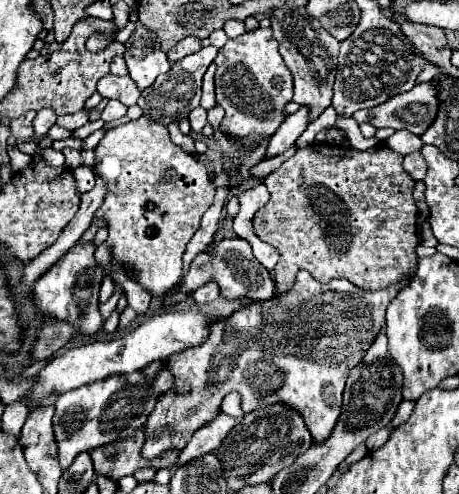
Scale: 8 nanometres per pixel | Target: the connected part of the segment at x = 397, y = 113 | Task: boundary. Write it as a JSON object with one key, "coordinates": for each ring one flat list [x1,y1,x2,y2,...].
{"coordinates":[[423,82,423,84,417,84,411,92,393,96,391,100,387,100,387,102,375,106,375,108,371,108,371,110,357,110,357,112,353,114,353,118,355,118,359,124,361,124,361,122,369,122,369,124,373,124,375,128,381,128,381,130,377,130,375,138,377,138,379,142,385,142,395,130,401,130,401,128,403,128,403,130,409,130,409,132,413,132,413,134,417,134,417,136,421,136,421,134,433,124,433,120,435,120,435,116,437,116,437,110,439,110,437,86,435,86,435,82]]}

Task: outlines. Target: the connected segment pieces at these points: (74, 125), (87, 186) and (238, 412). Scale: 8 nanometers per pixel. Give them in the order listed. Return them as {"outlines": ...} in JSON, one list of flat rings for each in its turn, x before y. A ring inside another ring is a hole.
{"outlines":[[[87,110,85,112,77,112,77,114,65,114,65,116,57,118,57,124,67,128,67,130,77,130,87,122,89,122,89,112]],[[80,166,79,168,74,169,72,172,75,176,77,189,79,192,81,192,81,194,89,192,89,190,93,189,96,179,91,167]],[[237,392,233,394,227,394,221,402,221,411,227,414,227,416,233,416,233,418,243,418,243,410,241,410,241,398]]]}

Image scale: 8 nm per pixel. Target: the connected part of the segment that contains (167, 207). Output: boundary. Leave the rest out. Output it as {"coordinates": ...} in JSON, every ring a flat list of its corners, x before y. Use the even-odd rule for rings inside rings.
{"coordinates":[[141,116,105,133,105,128,95,131,83,146,83,150,94,149,99,143,93,170,101,174,109,188,103,206,95,214,107,222,109,238,97,248,95,256,109,276,111,250,113,258,125,268,135,264,139,272,137,282,153,296,165,296,181,280,185,246,199,230,201,216,211,206,215,188,205,166,171,142,165,124]]}

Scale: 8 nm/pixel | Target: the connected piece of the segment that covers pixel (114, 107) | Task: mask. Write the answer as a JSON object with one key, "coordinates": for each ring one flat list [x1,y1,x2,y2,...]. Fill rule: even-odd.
{"coordinates":[[111,100,111,102,107,104,107,108,103,110,101,118,103,118,105,122,115,122,115,120,123,118,125,114,127,114,127,106,125,106,125,104,121,104,119,100]]}

